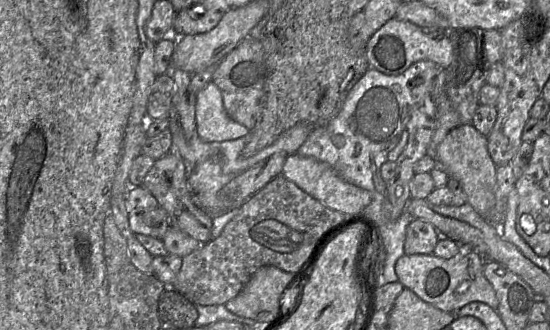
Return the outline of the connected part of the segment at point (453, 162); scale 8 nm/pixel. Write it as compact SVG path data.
M462 124L444 137L437 147L436 165L442 165L449 177L456 179L467 196L467 202L489 224L498 228L507 212L507 199L496 200L497 165L488 152L487 136L471 124Z

